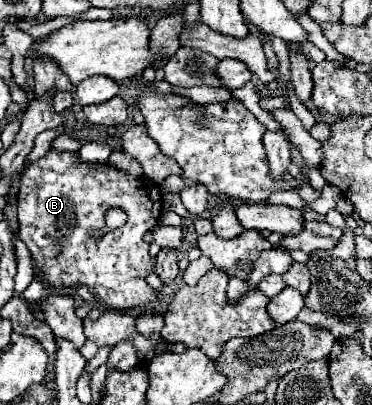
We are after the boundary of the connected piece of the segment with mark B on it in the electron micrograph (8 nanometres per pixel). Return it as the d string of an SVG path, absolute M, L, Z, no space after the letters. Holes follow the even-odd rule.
M50 149L38 161L26 165L20 177L18 191L18 237L26 243L32 253L32 259L42 273L44 281L52 285L56 293L72 293L76 285L88 285L94 293L96 303L102 309L132 309L142 305L154 305L158 295L146 283L146 275L152 273L152 257L148 253L148 243L144 241L144 233L150 231L162 213L162 193L154 181L148 177L132 177L108 163L86 163L78 153ZM110 207L118 207L126 211L128 221L124 227L106 233L100 241L92 239L88 231L102 229L106 225L104 215Z

